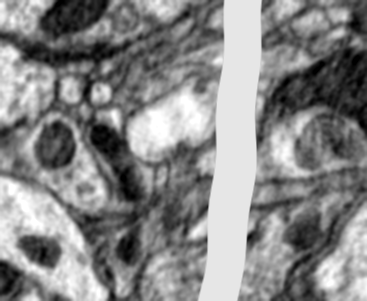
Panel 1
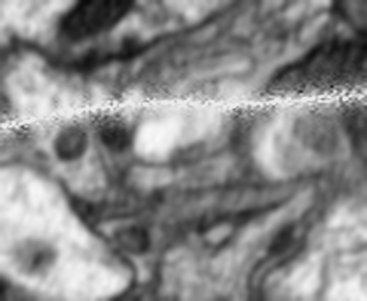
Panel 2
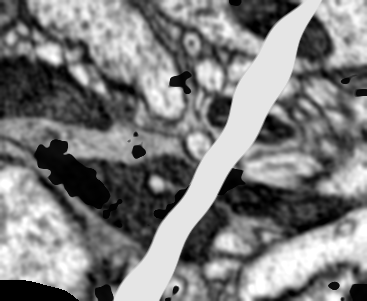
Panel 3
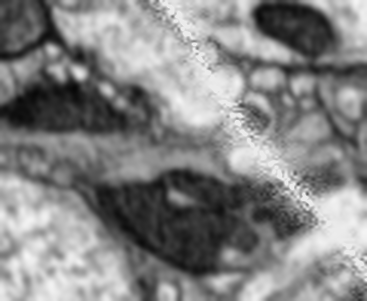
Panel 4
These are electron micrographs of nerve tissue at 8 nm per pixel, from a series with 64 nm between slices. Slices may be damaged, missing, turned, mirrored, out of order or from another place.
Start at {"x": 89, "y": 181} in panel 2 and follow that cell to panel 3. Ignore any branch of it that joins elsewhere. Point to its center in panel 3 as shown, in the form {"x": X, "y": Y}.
{"x": 359, "y": 173}

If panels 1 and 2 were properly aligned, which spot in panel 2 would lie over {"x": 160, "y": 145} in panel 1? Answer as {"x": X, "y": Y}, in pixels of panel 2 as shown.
{"x": 167, "y": 147}

